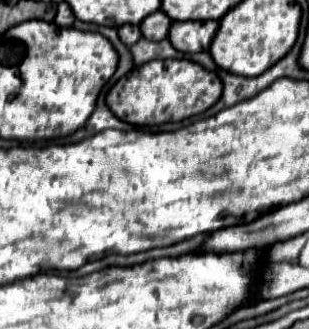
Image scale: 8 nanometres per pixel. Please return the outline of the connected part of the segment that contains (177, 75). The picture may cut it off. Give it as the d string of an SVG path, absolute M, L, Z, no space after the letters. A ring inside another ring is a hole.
M150 60L134 66L106 94L106 104L118 120L132 126L178 122L208 110L222 94L222 82L210 70L190 60Z

